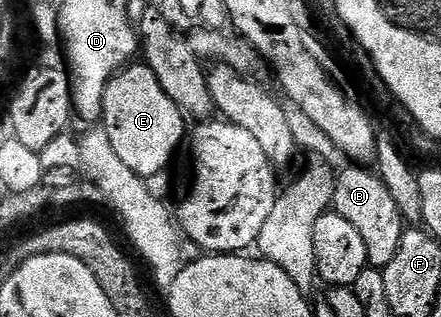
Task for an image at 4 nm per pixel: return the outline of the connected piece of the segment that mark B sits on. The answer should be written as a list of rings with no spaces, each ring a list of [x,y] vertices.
[[[365,166],[345,167],[349,168],[338,171],[333,182],[332,211],[347,218],[347,222],[351,222],[351,226],[355,226],[355,231],[363,237],[363,246],[367,246],[368,267],[383,270],[387,262],[395,258],[395,250],[399,248],[407,225],[387,186],[383,186],[383,178],[376,171]]]

